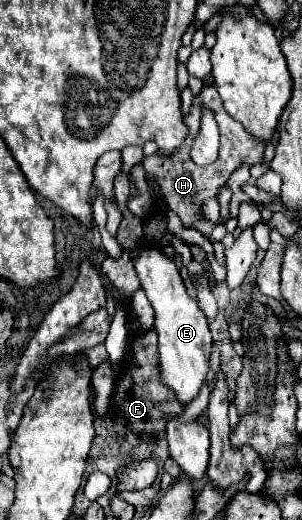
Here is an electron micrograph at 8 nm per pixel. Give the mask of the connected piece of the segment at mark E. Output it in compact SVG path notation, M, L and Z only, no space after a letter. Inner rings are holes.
M144 241L138 245L142 251L136 259L136 273L140 279L146 297L150 299L156 311L156 331L160 343L160 371L162 381L174 389L180 401L192 401L200 387L204 385L206 373L210 369L208 359L212 353L212 335L208 329L208 319L198 305L198 299L192 299L186 291L184 279L172 257L168 257L162 247L154 245L152 241Z

